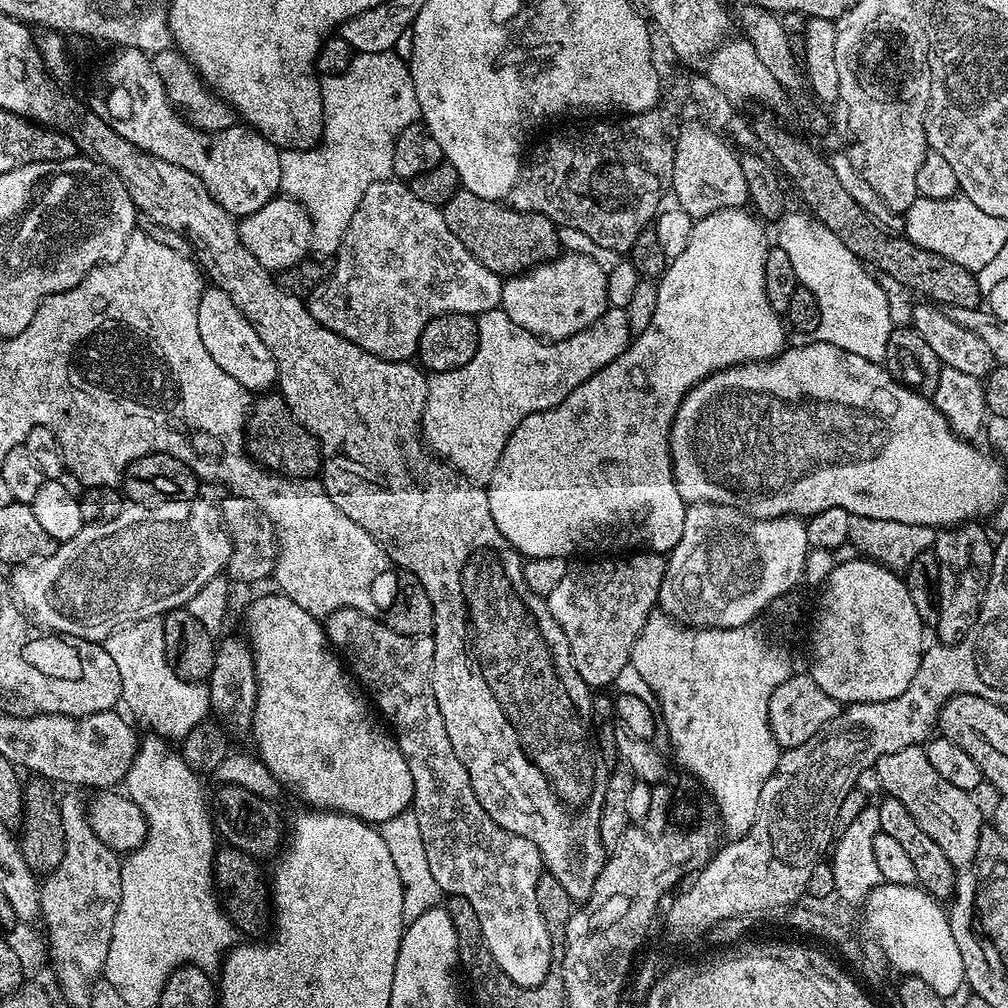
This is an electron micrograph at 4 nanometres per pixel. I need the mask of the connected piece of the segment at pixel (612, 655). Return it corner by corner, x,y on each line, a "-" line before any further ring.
633,551
619,558
592,558
569,567
566,578
546,598
554,622
562,626
574,670
593,690
604,690
629,667
638,634
653,615
667,559
658,552

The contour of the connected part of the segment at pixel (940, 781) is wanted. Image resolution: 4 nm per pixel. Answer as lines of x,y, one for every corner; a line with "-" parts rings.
918,744
906,746
906,750
894,750
886,754
876,763
875,767
878,770
878,779
882,781
883,791
889,796
898,798
898,802
902,802
902,806
906,806
906,810
914,814
918,826
922,826
922,830
926,830
926,834
930,834
930,838
934,838
934,842
942,846
942,854
950,858
955,868
959,870
966,867
974,858
978,850
978,838
986,827
985,813
983,816
979,806
976,805
977,797
966,790
958,790
958,786
954,786
951,782
946,782
946,778
942,778
942,774
934,770
927,751

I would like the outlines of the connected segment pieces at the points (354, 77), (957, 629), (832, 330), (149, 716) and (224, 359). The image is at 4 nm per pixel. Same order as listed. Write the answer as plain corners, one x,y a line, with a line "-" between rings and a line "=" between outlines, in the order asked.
395,51
361,52
353,55
350,66
342,74
323,77
320,93
324,111
324,134
320,137
319,144
305,149
308,156
285,156
282,151
280,153
280,192
298,201
310,214
310,249
317,257
335,257
346,234
346,226
350,226
350,218
354,218
354,210
358,210
358,202
362,202
362,194
366,194
366,190
370,190
374,182
382,182
392,176
394,142
398,142
398,134
402,134
406,126
420,120
418,94
414,90
408,64
405,57
403,60
396,55
=
965,522
937,531
934,551
940,571
940,617
934,632
939,643
957,644
972,629
974,622
978,622
978,614
984,607
984,595
994,562
994,544
991,539
988,541
984,526
980,522
=
785,211
775,225
774,240
779,248
786,250
794,266
797,285
810,290
818,302
819,339
850,354
862,354
862,358
875,364
884,364
886,342
890,342
894,321
883,286
871,276
873,273
863,260
846,250
834,234
814,223
811,215
802,212
=
151,616
114,630
102,643
106,654
114,658
114,666
118,666
123,707
132,711
131,719
137,725
145,724
149,733
163,736
169,742
179,742
209,715
207,687
184,680
167,661
161,617
=
215,286
205,287
202,298
198,302
198,334
202,338
202,346
206,346
206,354
234,378
247,388
249,393
263,394
276,384
276,363
262,338
250,326
250,322
240,313
238,306
230,302
230,294

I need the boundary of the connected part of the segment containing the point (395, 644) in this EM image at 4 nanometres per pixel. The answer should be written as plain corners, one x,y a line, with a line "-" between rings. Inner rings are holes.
353,608
334,610
323,621
323,626
329,644
342,657
359,687
370,697
375,711
386,721
406,758
406,766
410,766
410,778
414,778
414,798
410,811
418,818
418,830
422,830
422,846
426,846
426,862
430,862
434,882
438,882
441,893
461,896
470,902
470,906
474,906
474,914
478,914
478,922
482,926
484,944
506,978
518,982
518,986
536,988
554,968
554,941
542,918
538,902
538,878
544,872
544,863
534,842
498,826
498,822
494,822
494,818
482,810
474,794
474,786
470,786
466,766
462,766
454,754
450,734
446,734
446,722
442,722
442,710
438,710
438,702
434,698
434,642
431,635
398,634
387,628
375,615

